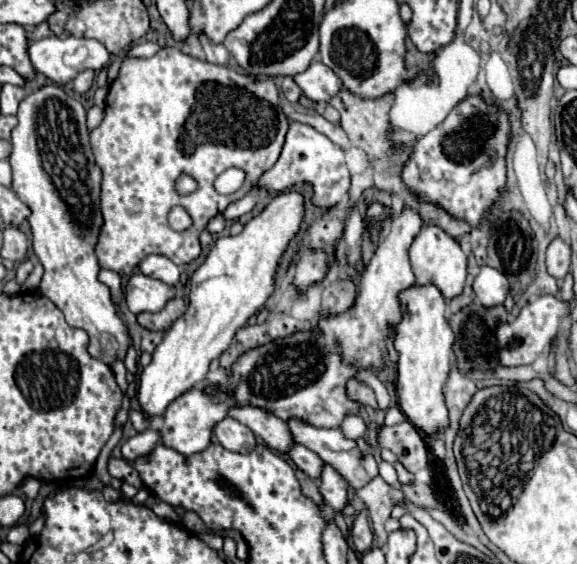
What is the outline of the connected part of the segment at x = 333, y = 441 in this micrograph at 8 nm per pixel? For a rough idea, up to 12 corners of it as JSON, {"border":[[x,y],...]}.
{"border":[[290,418],[294,442],[332,464],[354,488],[378,466],[342,428],[316,428]]}

